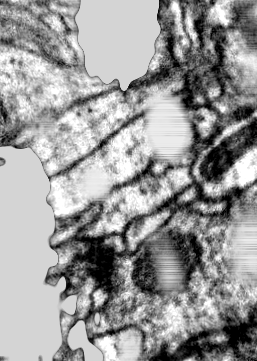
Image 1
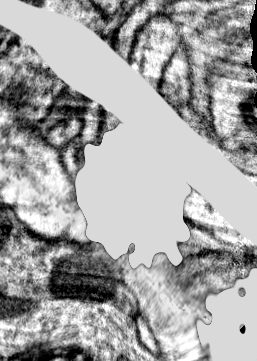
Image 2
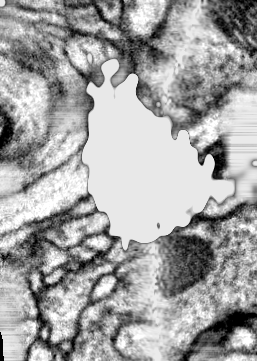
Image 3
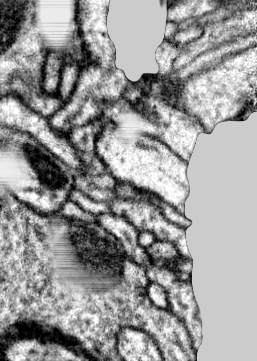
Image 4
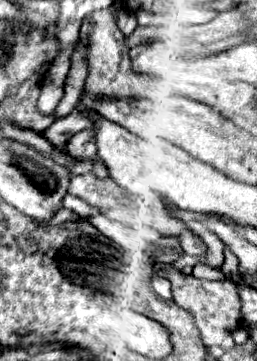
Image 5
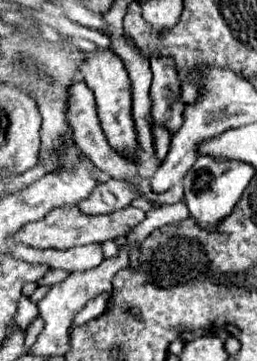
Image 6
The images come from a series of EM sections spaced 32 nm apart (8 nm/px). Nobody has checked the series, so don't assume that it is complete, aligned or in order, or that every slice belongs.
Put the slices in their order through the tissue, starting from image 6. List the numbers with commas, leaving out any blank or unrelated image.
6, 2, 3, 4, 5, 1

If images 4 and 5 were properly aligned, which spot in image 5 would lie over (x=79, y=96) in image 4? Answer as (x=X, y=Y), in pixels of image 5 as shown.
(x=84, y=104)

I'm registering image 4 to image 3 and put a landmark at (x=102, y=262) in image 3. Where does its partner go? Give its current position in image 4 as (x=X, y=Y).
(x=157, y=271)

